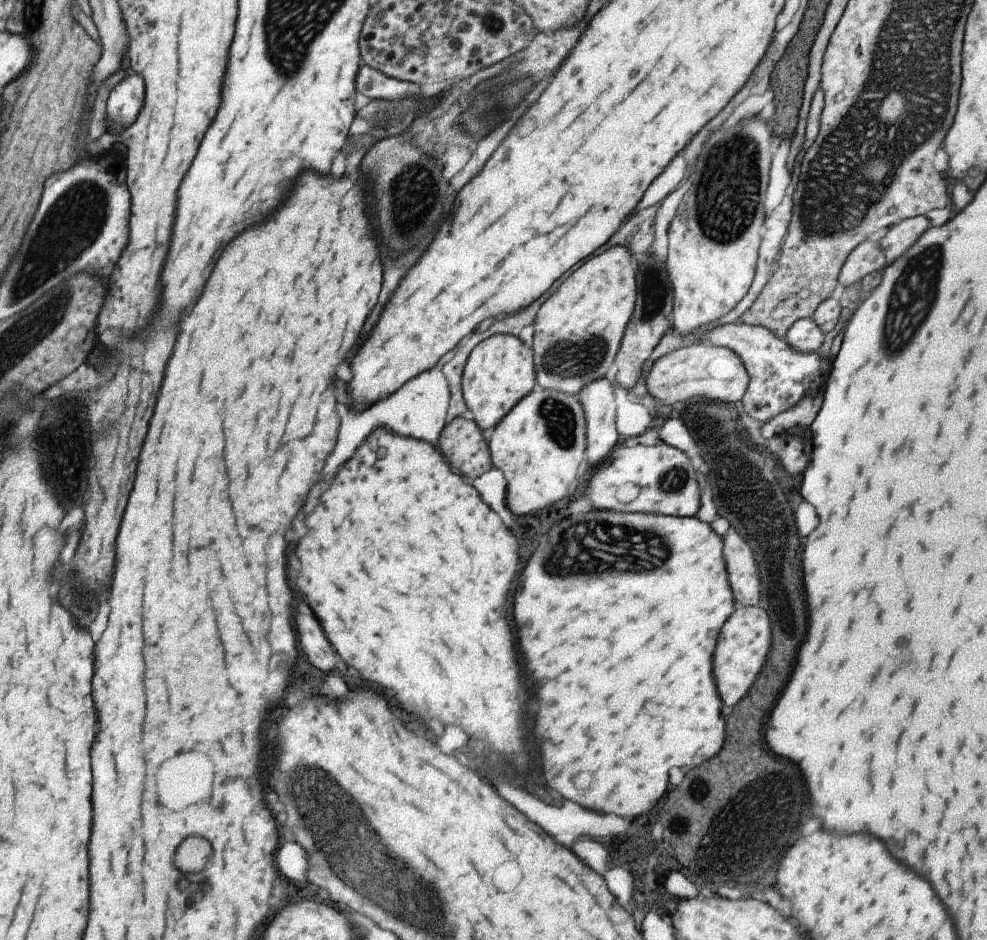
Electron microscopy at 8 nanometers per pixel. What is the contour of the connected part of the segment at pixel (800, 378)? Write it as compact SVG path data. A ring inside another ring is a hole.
M744 322L723 323L715 326L702 335L702 339L695 343L705 343L710 347L723 347L733 351L744 364L746 373L748 374L748 383L741 398L744 411L753 419L767 421L777 416L786 408L793 406L802 394L807 391L821 391L825 386L824 382L830 369L827 358L819 358L815 353L800 353L794 351L787 343L765 327L750 325Z

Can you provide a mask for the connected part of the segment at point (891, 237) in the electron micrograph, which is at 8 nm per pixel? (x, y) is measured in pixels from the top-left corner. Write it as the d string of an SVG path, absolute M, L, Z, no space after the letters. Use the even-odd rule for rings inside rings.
M924 215L891 223L878 240L877 247L884 256L885 265L897 260L929 228Z

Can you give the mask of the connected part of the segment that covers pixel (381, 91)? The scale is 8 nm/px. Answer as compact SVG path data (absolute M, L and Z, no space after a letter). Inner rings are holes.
M367 65L356 71L355 89L370 99L397 100L421 95L418 84L388 77Z

